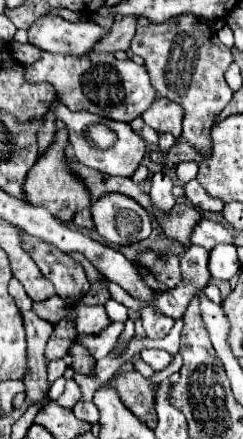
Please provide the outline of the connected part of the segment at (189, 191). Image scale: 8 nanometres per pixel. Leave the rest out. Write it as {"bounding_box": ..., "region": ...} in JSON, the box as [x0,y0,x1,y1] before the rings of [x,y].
{"bounding_box":[184,179,224,211],"region":[[[196,179],[190,181],[184,189],[186,189],[186,197],[188,197],[188,201],[192,201],[192,205],[198,207],[200,211],[222,211],[224,203],[222,203],[220,199],[210,197],[210,195],[200,187],[200,183],[198,183]]]}

